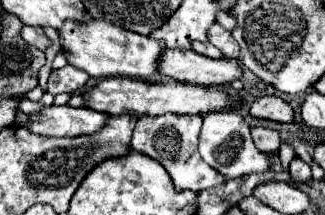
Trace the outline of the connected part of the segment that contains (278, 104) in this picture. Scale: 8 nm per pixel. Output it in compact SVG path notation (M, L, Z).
M262 96L252 102L250 116L262 120L274 120L274 122L292 122L294 110L278 96Z

